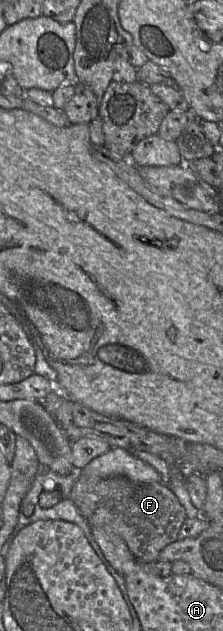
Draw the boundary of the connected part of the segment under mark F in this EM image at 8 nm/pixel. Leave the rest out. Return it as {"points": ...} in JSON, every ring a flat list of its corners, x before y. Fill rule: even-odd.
{"points":[[77,472,70,500,91,527,113,532,124,541,139,563,151,565,168,544,178,540,179,530,188,518,177,496,167,484,135,483,126,477,100,477]]}

